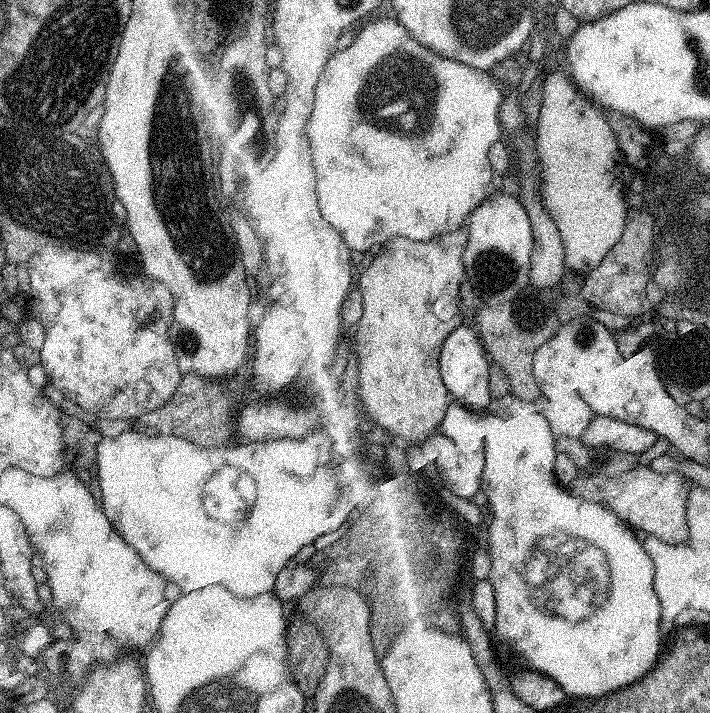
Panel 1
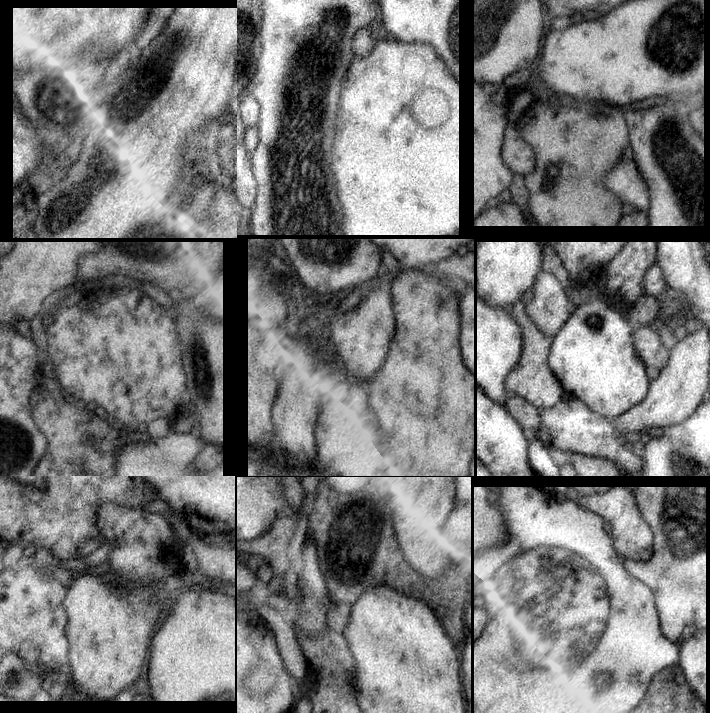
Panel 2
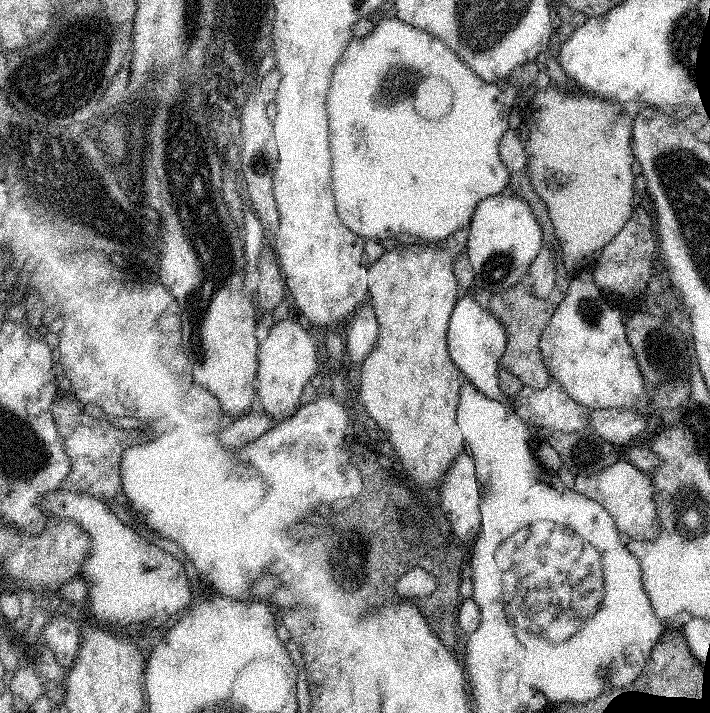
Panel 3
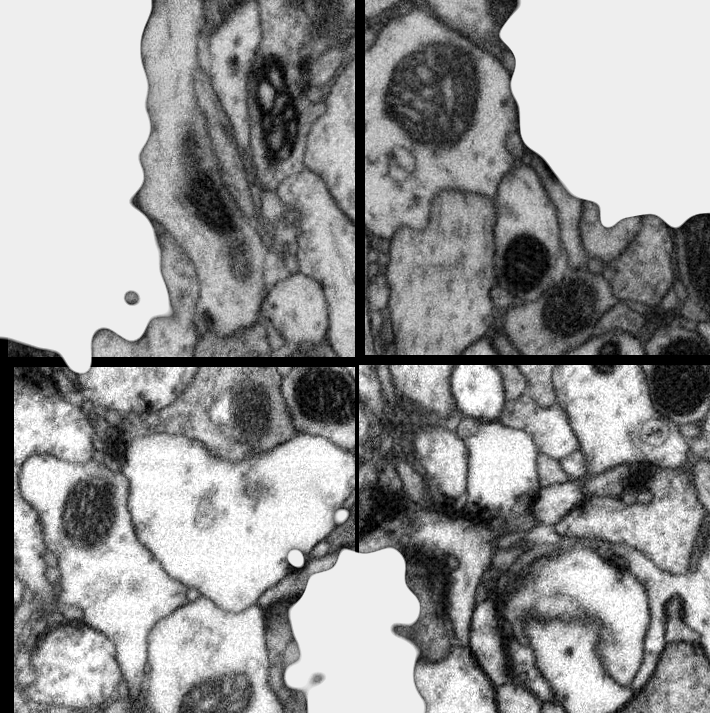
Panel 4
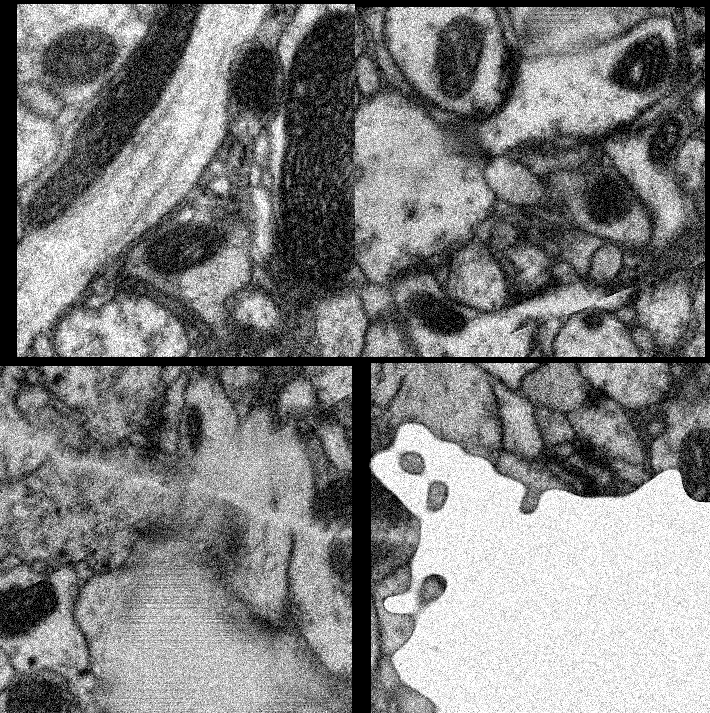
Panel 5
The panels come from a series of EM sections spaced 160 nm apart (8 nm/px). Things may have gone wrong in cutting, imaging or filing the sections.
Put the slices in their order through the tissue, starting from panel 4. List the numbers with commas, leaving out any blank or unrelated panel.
4, 1, 3, 2, 5

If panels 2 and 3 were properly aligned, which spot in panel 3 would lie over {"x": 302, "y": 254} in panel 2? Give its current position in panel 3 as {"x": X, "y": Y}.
{"x": 295, "y": 262}

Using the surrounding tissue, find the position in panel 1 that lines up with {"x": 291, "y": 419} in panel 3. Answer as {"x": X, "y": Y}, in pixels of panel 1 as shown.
{"x": 282, "y": 429}

